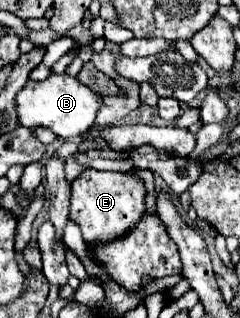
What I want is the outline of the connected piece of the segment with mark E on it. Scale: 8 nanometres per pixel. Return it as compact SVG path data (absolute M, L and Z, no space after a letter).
M83 170L71 182L71 220L81 228L83 240L97 248L123 238L145 216L147 190L143 182L131 172L101 172Z

